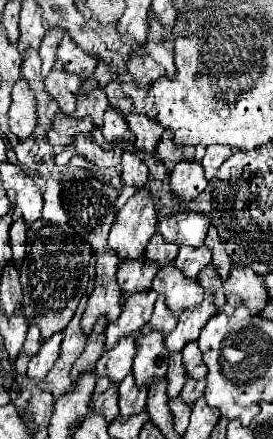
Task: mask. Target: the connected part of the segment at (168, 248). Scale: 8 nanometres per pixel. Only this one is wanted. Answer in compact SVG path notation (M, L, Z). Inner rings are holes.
M156 233L144 251L144 259L146 263L156 263L158 267L166 267L176 259L176 251L178 251L176 245L164 243L164 239L160 239L160 235Z

